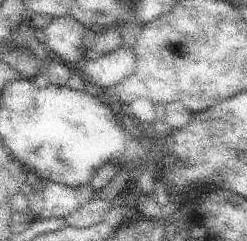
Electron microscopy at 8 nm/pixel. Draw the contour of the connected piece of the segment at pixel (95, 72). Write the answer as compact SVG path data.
M120 46L110 56L98 58L98 60L86 60L82 62L82 74L88 80L90 86L98 88L114 88L128 80L136 72L136 58L132 48Z

